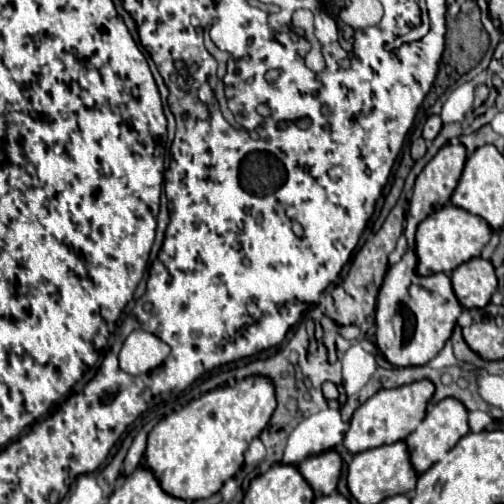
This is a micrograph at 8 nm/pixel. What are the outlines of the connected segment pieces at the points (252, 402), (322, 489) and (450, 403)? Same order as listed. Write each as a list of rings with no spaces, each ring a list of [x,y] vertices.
[[[252,375],[248,379],[240,379],[236,385],[220,385],[198,399],[190,401],[178,413],[164,417],[148,435],[146,449],[146,467],[154,471],[162,489],[174,497],[184,501],[196,501],[214,495],[220,491],[226,479],[230,479],[240,465],[244,463],[244,453],[254,437],[268,425],[272,413],[276,409],[276,389],[272,387],[272,379],[264,379],[264,375]]]
[[[330,449],[320,455],[310,455],[304,459],[304,463],[298,465],[298,469],[316,497],[330,495],[336,489],[342,473],[342,457],[338,451]]]
[[[452,397],[442,399],[440,403],[434,403],[432,411],[428,411],[426,417],[422,419],[422,423],[406,437],[410,461],[412,461],[412,467],[416,469],[416,473],[424,473],[430,465],[440,461],[438,457],[444,457],[458,443],[458,439],[464,437],[468,431],[470,431],[468,409],[464,407],[464,403],[460,403],[458,399],[452,399]]]

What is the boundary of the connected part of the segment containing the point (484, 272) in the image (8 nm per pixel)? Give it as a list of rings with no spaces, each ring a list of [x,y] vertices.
[[[476,257],[468,263],[462,263],[452,273],[452,287],[462,307],[486,307],[498,287],[498,279],[492,263],[482,257]]]

